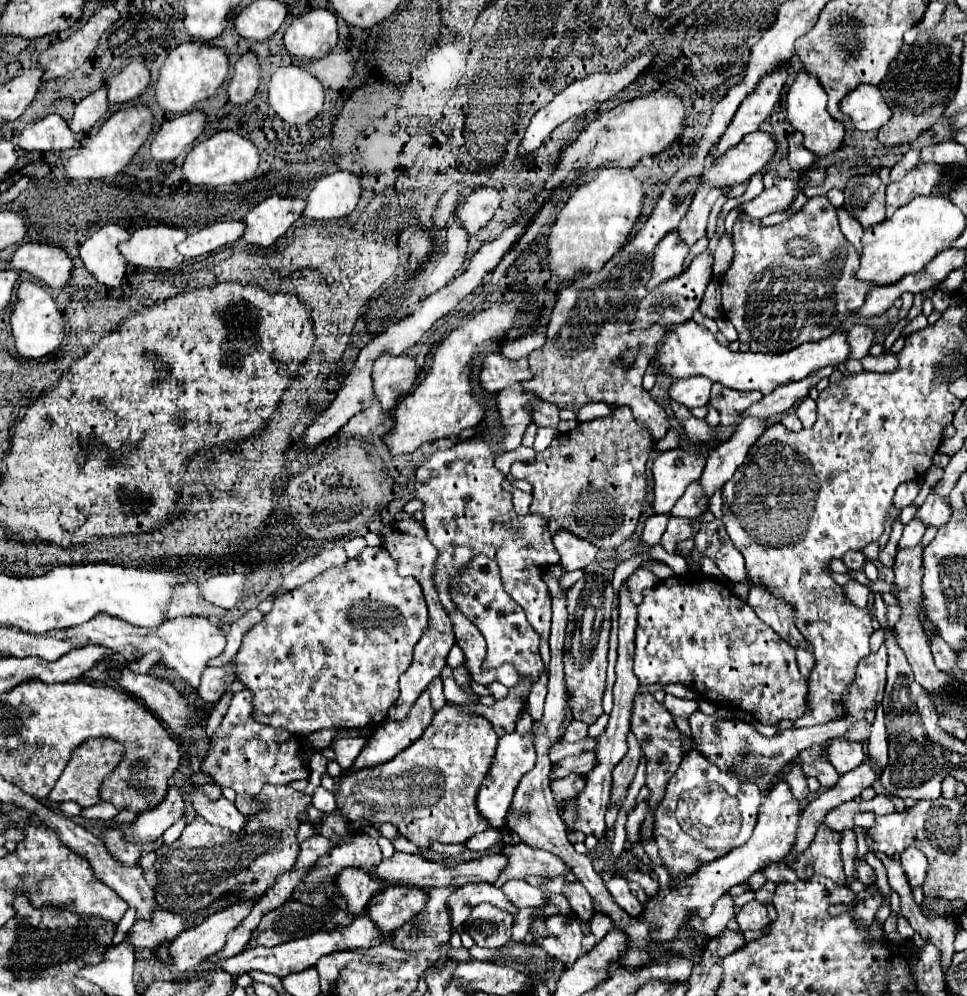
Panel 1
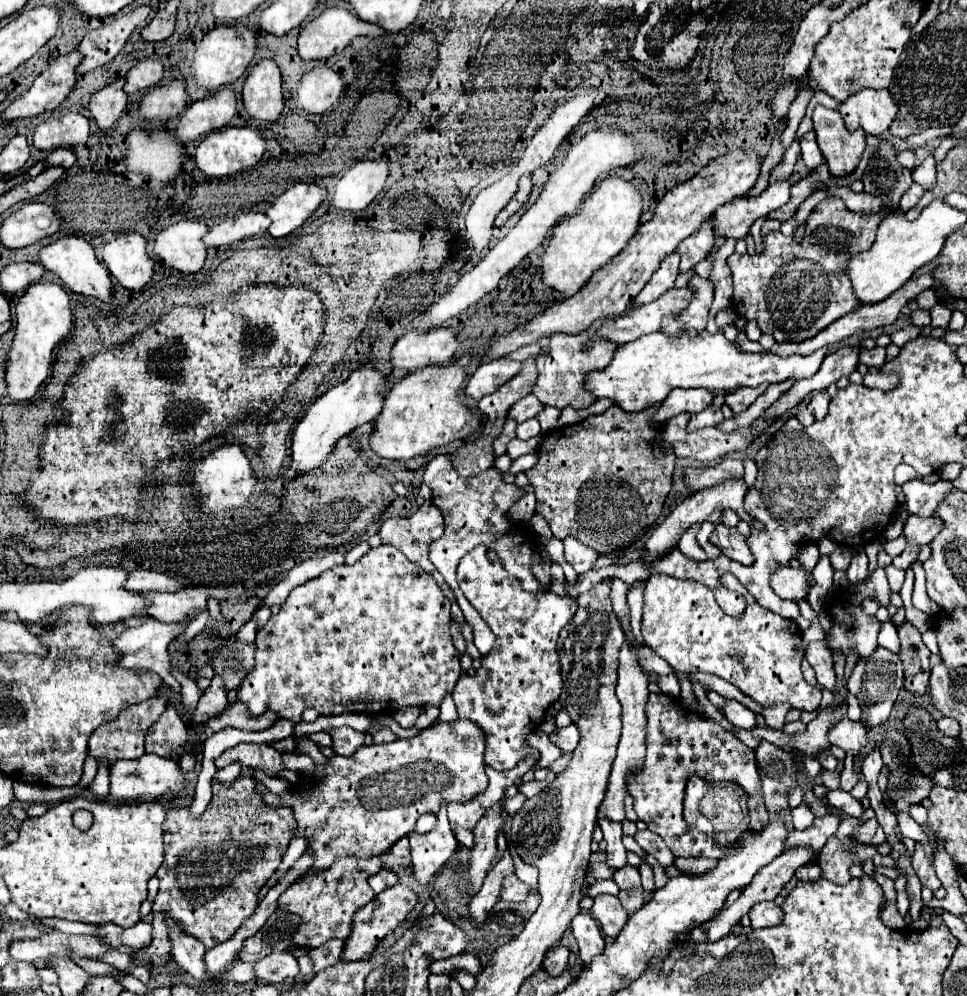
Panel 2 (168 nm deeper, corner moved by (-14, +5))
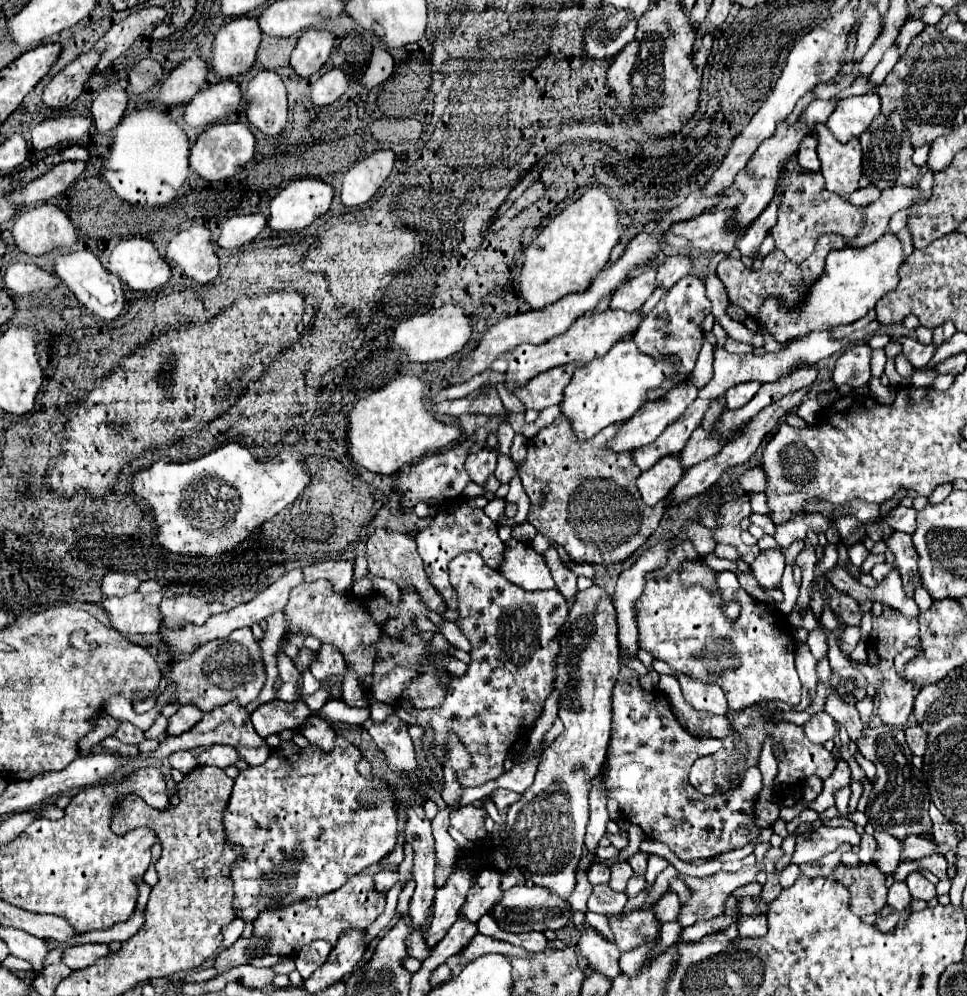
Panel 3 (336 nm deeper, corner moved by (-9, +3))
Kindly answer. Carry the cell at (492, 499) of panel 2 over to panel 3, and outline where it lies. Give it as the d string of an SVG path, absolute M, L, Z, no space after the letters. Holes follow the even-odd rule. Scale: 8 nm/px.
M463 496L451 498L453 504L445 504L449 508L439 508L439 514L433 518L431 526L427 530L419 532L417 538L417 552L425 564L425 572L431 578L431 584L443 594L443 598L447 598L447 604L451 610L457 610L459 602L457 602L457 594L453 590L453 586L447 580L447 564L461 554L463 550L475 550L483 556L483 560L493 568L499 570L503 564L503 552L505 552L505 544L501 542L501 538L497 536L497 524L481 510L481 508L473 508L467 504L467 500Z

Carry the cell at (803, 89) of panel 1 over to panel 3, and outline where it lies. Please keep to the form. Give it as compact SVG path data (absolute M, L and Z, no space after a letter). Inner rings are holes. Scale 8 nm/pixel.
M815 124L815 134L817 134L817 140L819 140L817 154L819 154L819 160L821 160L821 172L825 176L825 190L835 192L841 198L847 198L847 194L857 190L857 182L863 174L863 152L859 138L854 137L847 144L841 144L839 140L835 140L835 136L831 134L831 130L825 124Z

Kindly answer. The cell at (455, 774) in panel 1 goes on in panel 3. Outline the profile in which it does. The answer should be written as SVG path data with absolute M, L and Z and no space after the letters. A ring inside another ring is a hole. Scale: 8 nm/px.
M339 738L331 754L321 750L307 752L293 742L287 742L273 748L265 764L239 772L225 810L227 842L241 844L245 848L243 858L235 862L231 872L235 884L233 906L239 918L255 920L261 910L333 892L351 876L371 864L377 864L395 848L399 838L395 792L379 774L373 774L369 780L361 776L357 770L357 762L361 758L361 750L343 738Z

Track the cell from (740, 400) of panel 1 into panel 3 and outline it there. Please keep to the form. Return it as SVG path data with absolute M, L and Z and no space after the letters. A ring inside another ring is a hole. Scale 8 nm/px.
M743 382L743 384L739 384L739 386L733 386L733 388L725 394L725 398L727 398L727 408L729 408L729 410L737 410L737 408L745 406L745 404L757 394L759 388L761 388L759 382Z

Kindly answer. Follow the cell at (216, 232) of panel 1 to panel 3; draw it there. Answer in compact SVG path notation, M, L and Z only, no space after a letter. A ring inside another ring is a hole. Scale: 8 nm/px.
M263 214L233 216L223 224L217 244L223 248L241 248L245 242L251 242L265 228L265 224L267 218Z

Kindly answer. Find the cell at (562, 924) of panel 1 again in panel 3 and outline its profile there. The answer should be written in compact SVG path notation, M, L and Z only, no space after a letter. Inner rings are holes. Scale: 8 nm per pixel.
M591 926L581 928L577 946L579 946L581 954L587 958L589 968L597 970L599 974L603 974L607 978L615 978L615 974L621 972L619 970L621 952L617 950L617 946L613 942L609 942L607 938L597 934Z

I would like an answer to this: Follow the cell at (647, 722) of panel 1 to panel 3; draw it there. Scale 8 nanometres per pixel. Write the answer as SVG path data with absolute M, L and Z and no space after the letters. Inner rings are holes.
M619 674L617 686L613 690L613 728L611 728L611 744L607 750L609 754L605 762L609 766L609 774L605 782L607 794L609 798L615 798L619 802L619 808L627 822L637 824L651 840L667 844L679 860L689 864L695 860L703 860L703 858L711 858L723 852L743 848L749 842L757 840L761 834L761 828L755 824L755 818L757 818L755 806L761 792L761 772L757 766L749 768L739 788L727 794L705 796L705 794L699 794L699 790L695 790L689 784L689 768L693 766L693 762L699 756L717 752L721 746L723 746L721 740L691 736L677 722L663 692L641 690L637 678L627 678L627 682L623 682L623 676Z

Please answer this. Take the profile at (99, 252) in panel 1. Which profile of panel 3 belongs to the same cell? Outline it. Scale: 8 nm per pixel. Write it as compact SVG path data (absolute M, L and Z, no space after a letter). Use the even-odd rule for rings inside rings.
M143 238L121 240L109 256L107 272L139 292L151 292L163 286L171 276L169 264L159 256L153 244Z

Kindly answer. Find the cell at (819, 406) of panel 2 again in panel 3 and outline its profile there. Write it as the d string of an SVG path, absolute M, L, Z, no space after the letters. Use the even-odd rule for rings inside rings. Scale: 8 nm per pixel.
M809 398L809 400L803 400L797 408L797 414L807 422L807 424L815 424L819 414L821 414L821 406L819 406L819 400L817 398Z

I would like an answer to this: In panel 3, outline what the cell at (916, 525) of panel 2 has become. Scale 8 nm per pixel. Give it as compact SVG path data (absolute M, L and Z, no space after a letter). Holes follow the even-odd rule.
M893 532L891 538L887 540L887 546L895 554L895 562L897 562L897 568L901 572L905 592L909 596L913 596L913 590L921 582L921 578L919 578L919 570L917 570L919 554L915 552L911 536L905 532Z

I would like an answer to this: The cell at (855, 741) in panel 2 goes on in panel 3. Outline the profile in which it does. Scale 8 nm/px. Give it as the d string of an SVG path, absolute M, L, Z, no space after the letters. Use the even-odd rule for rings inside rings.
M815 714L809 722L805 722L803 726L807 738L815 744L825 744L827 740L835 738L837 732L837 722L829 716L829 714Z

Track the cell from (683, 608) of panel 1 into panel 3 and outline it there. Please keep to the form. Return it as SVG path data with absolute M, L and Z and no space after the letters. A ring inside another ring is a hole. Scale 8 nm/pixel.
M683 546L671 562L663 570L655 570L655 574L647 574L647 586L643 596L639 598L639 646L649 650L657 660L667 662L673 670L691 674L703 682L719 684L727 696L729 710L741 710L757 704L759 700L783 700L791 706L801 700L801 682L795 672L795 648L797 640L793 638L787 616L767 606L765 602L755 602L755 598L747 598L739 582L735 582L733 572L717 574L717 588L725 600L741 602L741 616L737 620L727 620L719 610L719 600L711 596L701 586L683 588L677 578L679 564L685 558L697 560L699 556L691 546ZM721 652L729 654L737 666L727 666L721 672L713 672L709 666L721 656Z

